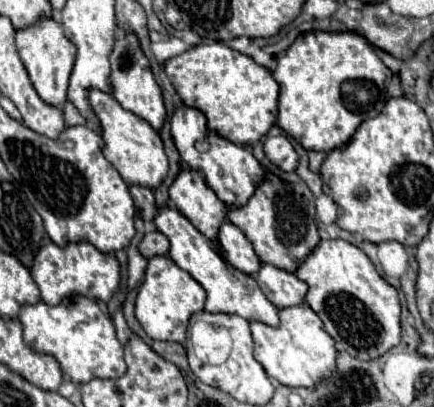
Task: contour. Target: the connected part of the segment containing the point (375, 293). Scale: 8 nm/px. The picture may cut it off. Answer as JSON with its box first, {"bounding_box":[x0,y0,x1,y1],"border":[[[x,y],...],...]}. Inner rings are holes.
{"bounding_box":[295,239,399,361],"border":[[[343,239],[319,241],[319,245],[299,265],[295,275],[309,285],[305,301],[319,315],[337,349],[369,361],[381,357],[399,343],[399,293],[377,273],[371,259],[353,243]]]}

